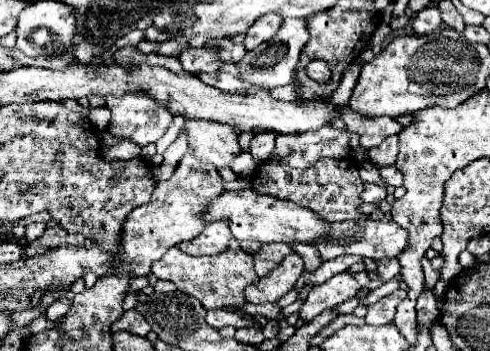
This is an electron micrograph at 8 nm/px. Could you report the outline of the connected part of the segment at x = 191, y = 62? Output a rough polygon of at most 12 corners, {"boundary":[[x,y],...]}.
{"boundary":[[232,38],[180,54],[186,72],[218,72],[248,50]]}

